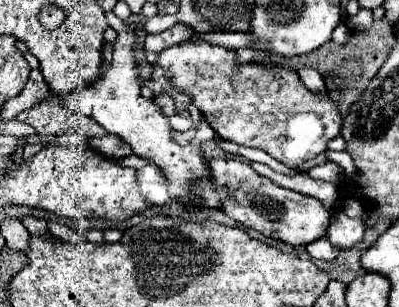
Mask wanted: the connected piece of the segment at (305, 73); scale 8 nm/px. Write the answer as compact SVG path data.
M300 69L300 71L298 71L298 75L300 75L302 83L304 83L312 93L316 93L316 95L326 93L326 87L324 87L324 81L320 79L320 73L310 71L310 69Z

